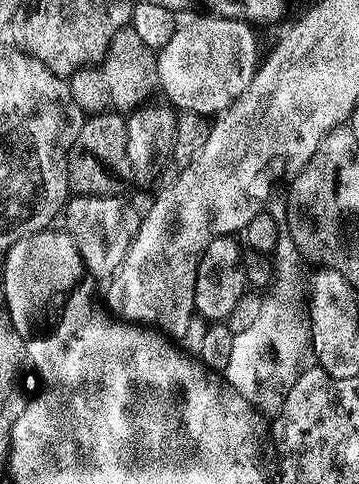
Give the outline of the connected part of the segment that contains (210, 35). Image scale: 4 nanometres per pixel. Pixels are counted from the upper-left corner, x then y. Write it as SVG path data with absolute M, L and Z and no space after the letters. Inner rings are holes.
M210 16L178 26L175 36L156 54L157 79L174 108L215 117L248 90L258 73L259 59L257 63L257 35L251 23L237 17Z

